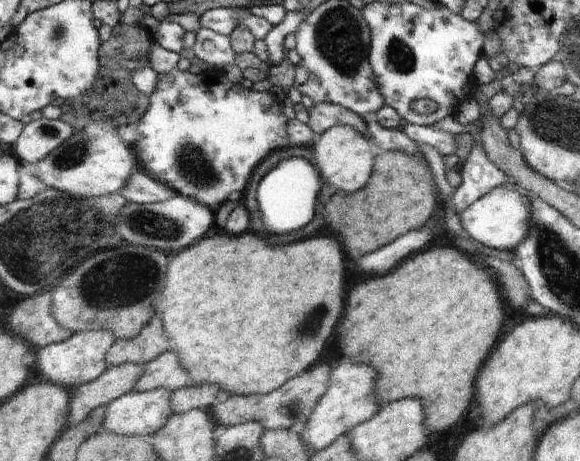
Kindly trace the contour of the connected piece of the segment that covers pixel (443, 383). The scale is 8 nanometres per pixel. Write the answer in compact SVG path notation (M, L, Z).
M455 245L431 247L401 260L385 275L369 277L353 287L347 301L347 317L343 317L343 325L339 325L339 335L345 335L341 341L345 355L351 355L357 363L379 365L379 369L383 369L383 387L376 386L380 404L419 398L424 403L426 426L437 431L457 423L473 401L479 369L499 337L503 313L497 283L485 269L477 267Z

